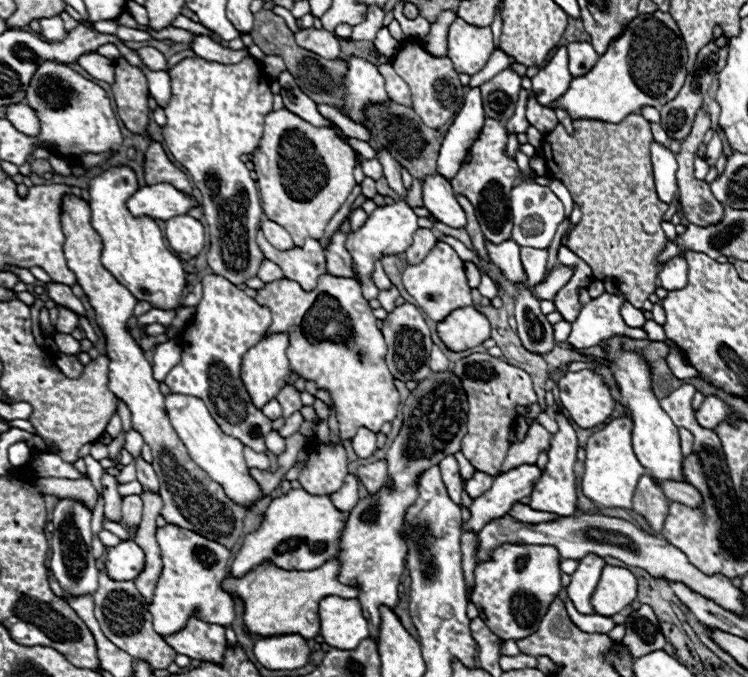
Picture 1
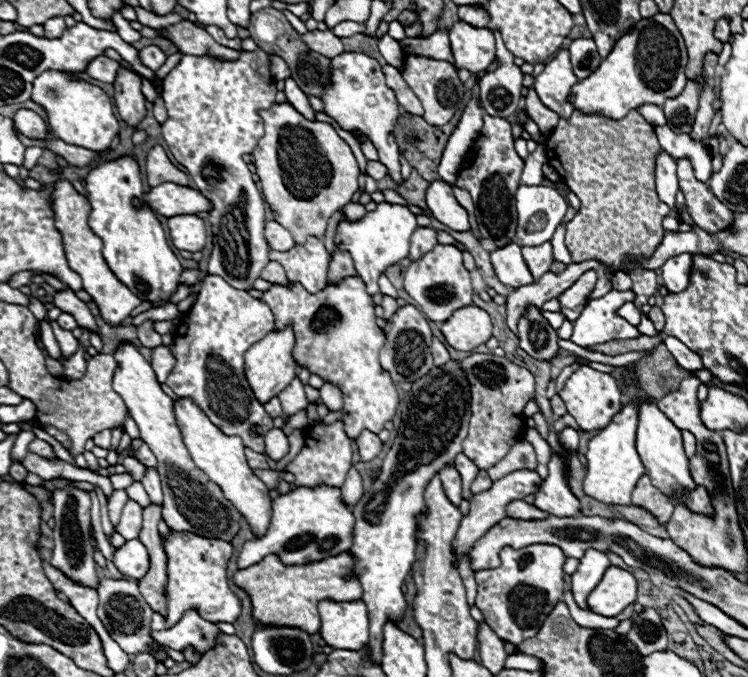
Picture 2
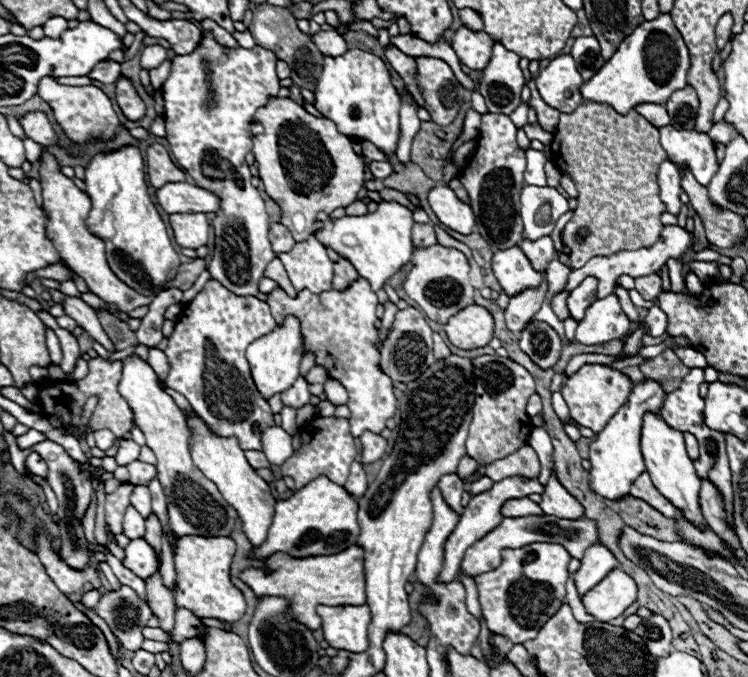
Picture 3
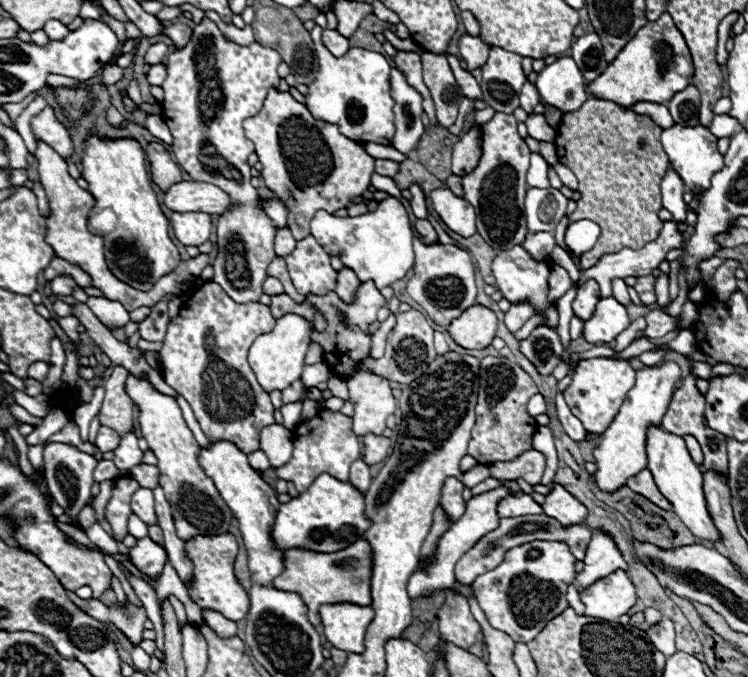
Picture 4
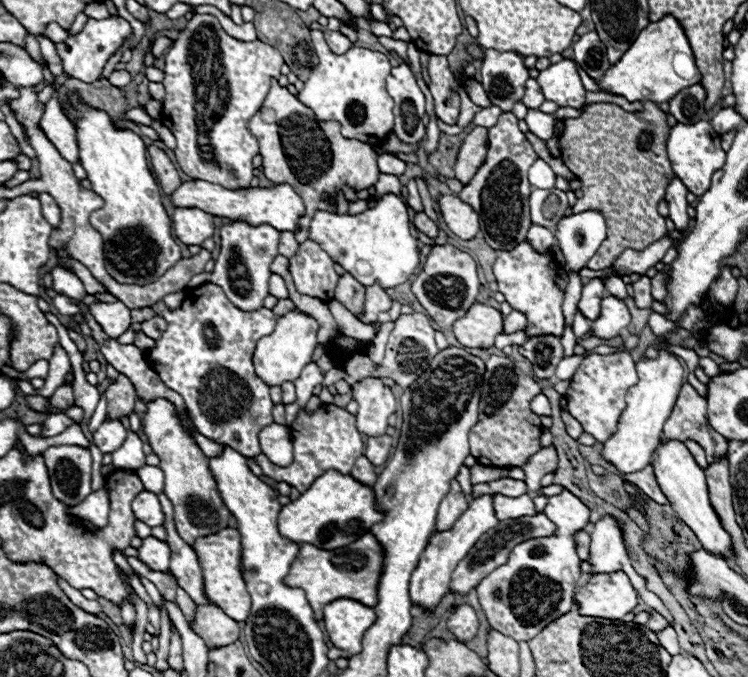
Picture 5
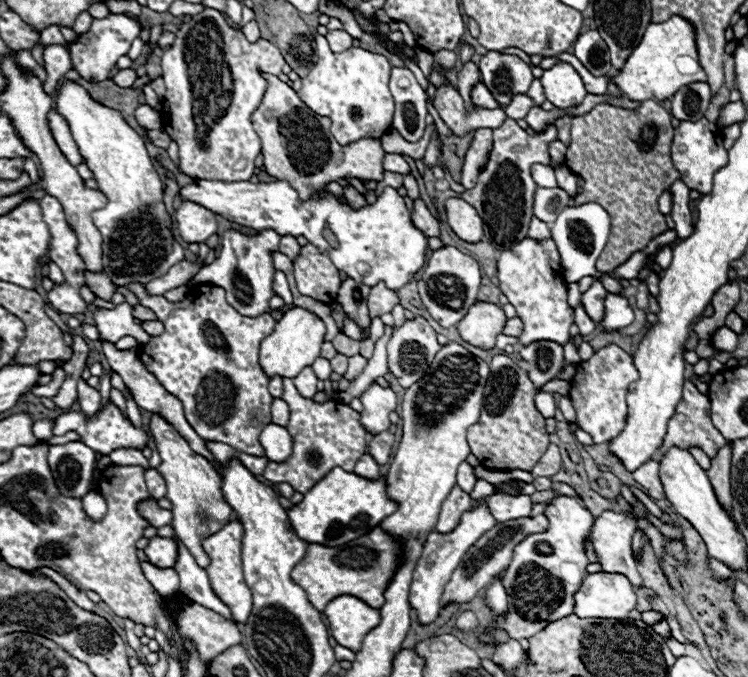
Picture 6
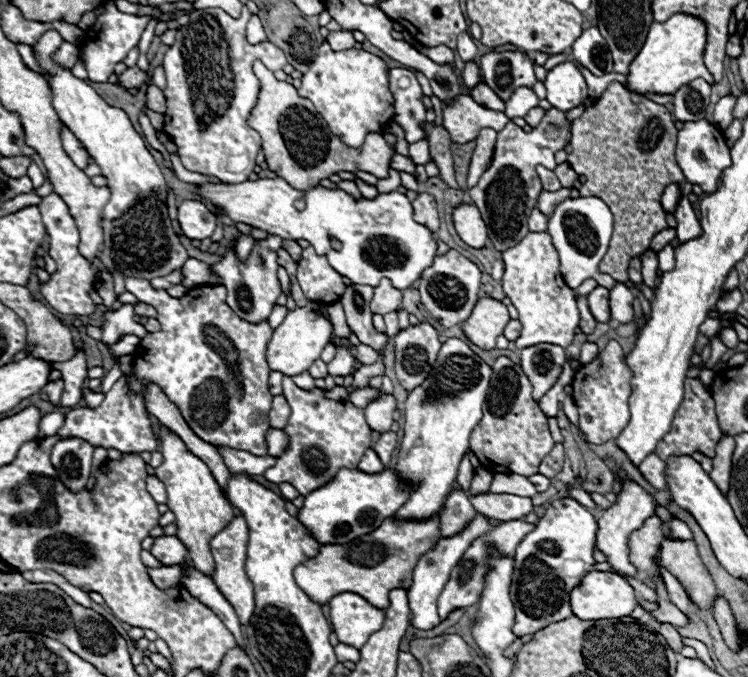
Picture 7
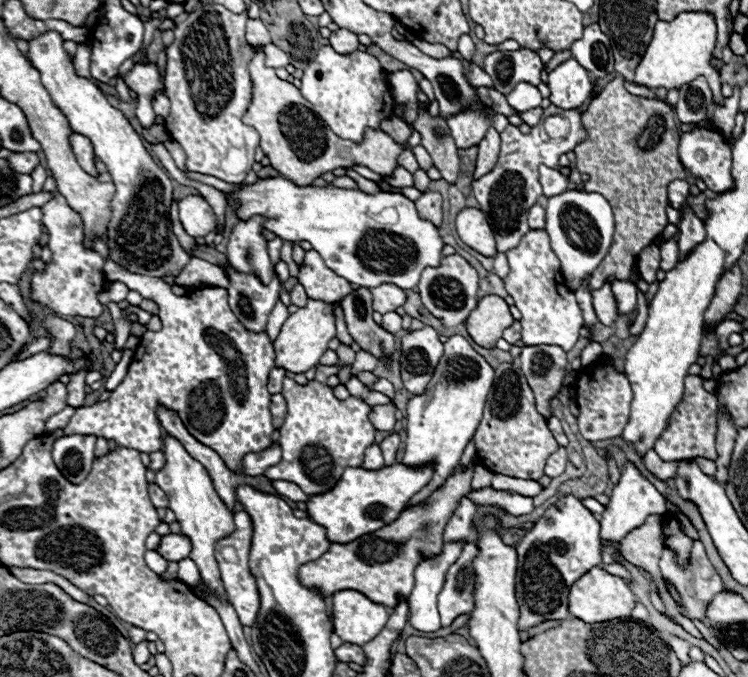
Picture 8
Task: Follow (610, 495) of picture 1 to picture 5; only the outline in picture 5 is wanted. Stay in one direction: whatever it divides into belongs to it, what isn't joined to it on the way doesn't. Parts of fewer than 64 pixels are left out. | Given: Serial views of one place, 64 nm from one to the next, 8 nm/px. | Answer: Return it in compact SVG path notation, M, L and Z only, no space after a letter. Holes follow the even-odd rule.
M656 348L656 358L642 356L636 362L638 384L634 384L626 394L626 408L618 422L618 430L608 442L604 442L602 456L612 462L622 474L632 474L650 464L654 450L660 444L660 436L664 430L664 422L672 414L676 398L682 388L684 366L678 356L666 348Z

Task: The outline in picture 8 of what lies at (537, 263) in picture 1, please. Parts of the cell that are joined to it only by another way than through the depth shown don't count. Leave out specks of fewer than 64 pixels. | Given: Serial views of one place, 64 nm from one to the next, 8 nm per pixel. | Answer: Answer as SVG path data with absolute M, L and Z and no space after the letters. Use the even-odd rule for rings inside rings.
M534 204L534 206L528 210L528 224L538 230L538 228L544 228L544 222L546 222L544 206L542 206L542 204Z

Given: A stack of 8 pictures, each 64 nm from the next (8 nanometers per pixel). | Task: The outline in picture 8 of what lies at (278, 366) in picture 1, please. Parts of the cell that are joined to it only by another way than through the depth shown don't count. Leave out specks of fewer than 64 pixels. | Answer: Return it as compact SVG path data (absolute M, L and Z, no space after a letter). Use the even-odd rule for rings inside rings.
M308 300L304 308L298 308L296 314L290 314L284 322L278 340L274 342L276 350L276 366L284 366L288 372L306 372L318 364L320 356L328 350L328 342L336 338L336 304L322 302L322 300Z

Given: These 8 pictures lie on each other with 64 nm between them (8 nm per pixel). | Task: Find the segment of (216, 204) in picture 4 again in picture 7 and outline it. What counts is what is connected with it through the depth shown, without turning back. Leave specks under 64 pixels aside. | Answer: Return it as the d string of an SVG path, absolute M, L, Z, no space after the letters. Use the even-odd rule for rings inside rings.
M284 178L246 180L242 184L202 184L198 192L210 204L220 206L234 222L250 224L284 240L308 240L320 256L328 258L328 264L340 276L346 276L354 284L368 284L374 288L382 278L388 278L392 286L406 290L436 258L436 236L414 220L412 202L400 192L378 194L366 200L352 198L340 188L328 190L316 186L300 192ZM296 202L304 204L304 208L296 208ZM332 240L338 240L342 248L332 248Z

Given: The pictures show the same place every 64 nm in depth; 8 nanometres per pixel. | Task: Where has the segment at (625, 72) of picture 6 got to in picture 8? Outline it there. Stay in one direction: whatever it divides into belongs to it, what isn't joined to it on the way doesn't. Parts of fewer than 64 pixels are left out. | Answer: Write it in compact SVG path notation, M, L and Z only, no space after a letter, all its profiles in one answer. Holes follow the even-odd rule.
M682 12L672 22L658 22L654 26L652 42L636 70L636 84L648 88L680 88L692 82L696 76L706 76L713 94L715 105L721 105L724 96L721 92L720 70L710 64L712 52L716 48L716 18L708 12Z

